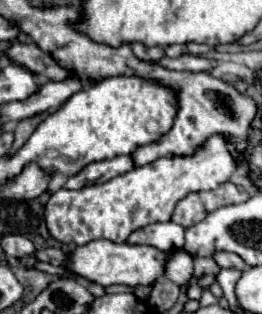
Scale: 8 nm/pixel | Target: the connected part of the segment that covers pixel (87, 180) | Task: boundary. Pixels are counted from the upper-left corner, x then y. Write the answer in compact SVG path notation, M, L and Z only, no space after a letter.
M116 156L112 160L92 162L82 172L68 178L64 188L78 190L78 188L84 188L84 186L90 186L90 184L102 184L102 182L108 182L110 178L114 178L114 176L120 176L120 174L132 170L134 166L136 164L134 164L132 156Z

